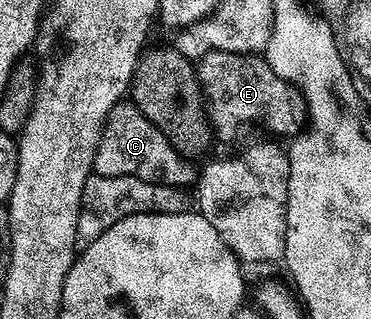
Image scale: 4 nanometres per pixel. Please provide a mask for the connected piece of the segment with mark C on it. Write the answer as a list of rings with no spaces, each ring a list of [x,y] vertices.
[[[119,101],[108,113],[106,124],[96,149],[93,174],[104,177],[128,177],[134,175],[140,181],[159,183],[169,187],[189,188],[196,179],[195,164],[178,155],[169,141],[150,121],[140,113],[133,102]]]

